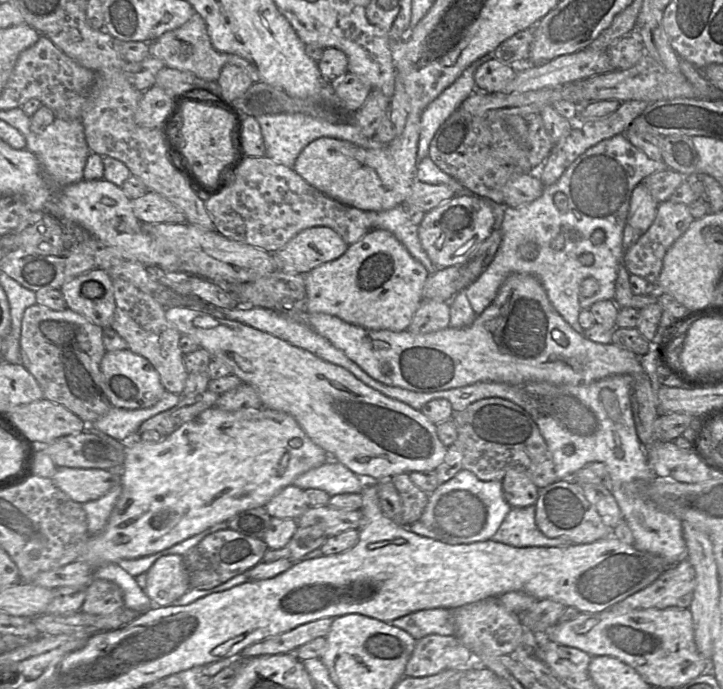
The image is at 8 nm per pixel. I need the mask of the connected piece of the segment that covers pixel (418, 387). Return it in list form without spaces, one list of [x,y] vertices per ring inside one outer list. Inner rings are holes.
[[[515,273],[510,275],[499,288],[497,295],[491,302],[491,304],[480,315],[476,317],[476,319],[470,326],[464,328],[447,327],[445,329],[432,333],[413,334],[408,330],[404,330],[401,332],[393,332],[389,330],[369,330],[344,322],[338,317],[332,315],[323,313],[307,313],[305,309],[300,313],[288,315],[293,315],[299,318],[319,335],[326,338],[334,347],[341,350],[349,359],[356,363],[374,380],[387,386],[399,387],[414,392],[435,392],[440,390],[448,390],[452,388],[471,385],[477,382],[498,382],[511,385],[521,385],[528,382],[548,382],[554,385],[576,386],[588,384],[615,374],[638,374],[645,370],[645,368],[647,368],[647,362],[649,361],[649,359],[642,359],[633,352],[620,348],[613,343],[601,344],[593,342],[591,340],[588,340],[585,336],[582,336],[581,334],[576,332],[554,309],[540,281],[535,276],[530,274]]]

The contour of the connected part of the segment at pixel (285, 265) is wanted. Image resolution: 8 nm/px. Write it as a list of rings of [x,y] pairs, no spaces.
[[[318,226],[302,230],[272,254],[278,263],[277,270],[305,275],[312,269],[341,257],[348,246],[334,230]]]

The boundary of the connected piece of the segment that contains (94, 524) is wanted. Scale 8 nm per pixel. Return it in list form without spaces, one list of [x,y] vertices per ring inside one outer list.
[[[121,470],[116,484],[104,496],[82,504],[87,518],[87,529],[89,535],[101,532],[111,515],[111,512],[122,491]]]

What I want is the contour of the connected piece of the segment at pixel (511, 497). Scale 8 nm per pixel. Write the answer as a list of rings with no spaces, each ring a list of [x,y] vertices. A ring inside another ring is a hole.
[[[511,468],[502,479],[502,490],[511,508],[523,508],[535,505],[539,488],[522,468]]]

